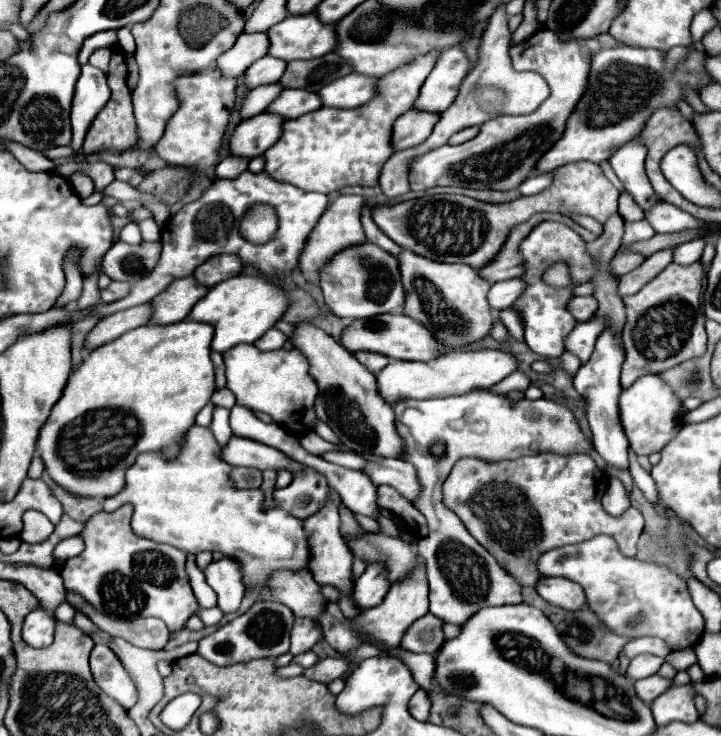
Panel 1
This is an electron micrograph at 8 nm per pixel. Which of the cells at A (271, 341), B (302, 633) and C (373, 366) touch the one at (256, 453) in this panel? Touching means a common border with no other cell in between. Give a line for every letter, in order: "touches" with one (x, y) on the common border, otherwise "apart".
A: apart
B: apart
C: apart

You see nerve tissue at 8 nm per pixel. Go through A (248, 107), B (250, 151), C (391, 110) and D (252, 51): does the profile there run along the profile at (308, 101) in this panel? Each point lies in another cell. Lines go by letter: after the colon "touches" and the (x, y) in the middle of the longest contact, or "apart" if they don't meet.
A: touches (273, 99)
B: touches (274, 114)
C: touches (302, 114)
D: apart

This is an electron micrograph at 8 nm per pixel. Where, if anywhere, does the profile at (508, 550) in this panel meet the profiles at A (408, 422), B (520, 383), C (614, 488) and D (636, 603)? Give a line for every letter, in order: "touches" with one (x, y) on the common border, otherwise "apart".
A: touches (500, 460)
B: apart
C: touches (604, 508)
D: touches (577, 543)

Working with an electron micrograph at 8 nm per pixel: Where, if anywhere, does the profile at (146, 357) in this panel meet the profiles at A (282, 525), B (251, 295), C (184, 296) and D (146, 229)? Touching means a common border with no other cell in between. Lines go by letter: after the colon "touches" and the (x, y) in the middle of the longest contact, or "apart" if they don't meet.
A: touches (148, 452)
B: touches (206, 323)
C: touches (167, 323)
D: apart

